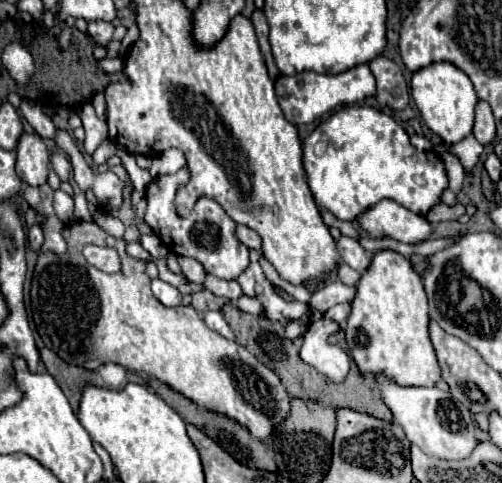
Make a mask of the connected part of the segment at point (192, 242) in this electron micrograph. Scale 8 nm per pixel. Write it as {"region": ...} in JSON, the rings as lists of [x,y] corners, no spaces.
{"region":[[[183,168],[177,174],[157,178],[147,186],[147,214],[145,222],[161,238],[161,242],[177,256],[189,256],[203,264],[207,274],[223,280],[235,280],[249,266],[249,248],[235,236],[235,222],[211,198],[199,198],[191,216],[183,220],[175,210],[175,192],[185,186],[189,172]]]}

